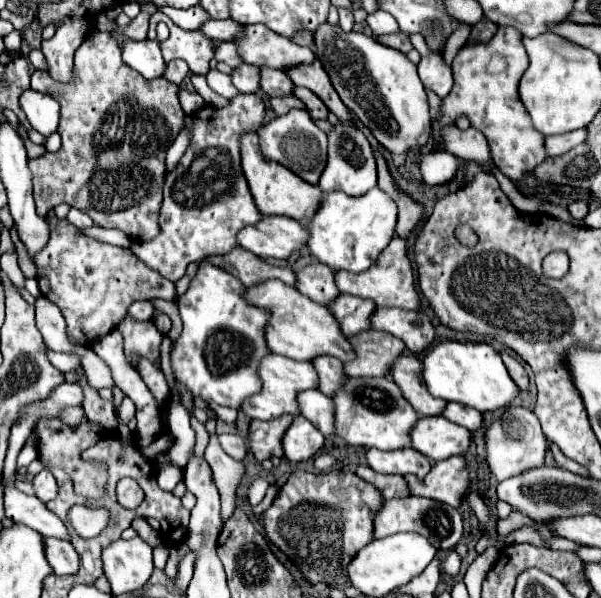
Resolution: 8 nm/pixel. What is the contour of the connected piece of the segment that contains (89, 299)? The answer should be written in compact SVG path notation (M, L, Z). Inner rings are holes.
M49 215L47 221L51 225L51 239L33 259L37 265L37 281L43 297L61 309L67 321L67 333L77 343L91 345L99 335L113 331L133 301L149 299L149 295L177 301L175 285L143 265L129 249L83 237L67 219L61 221Z

